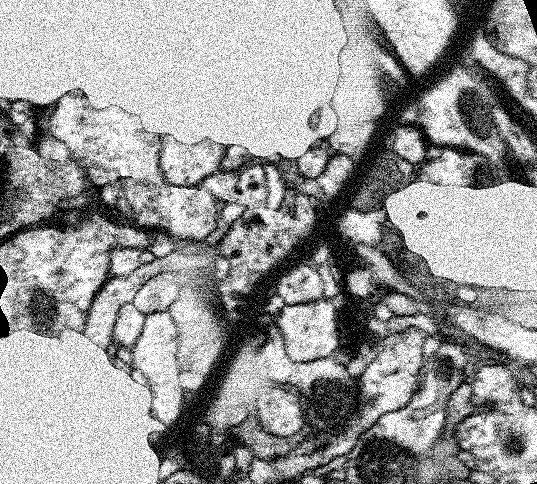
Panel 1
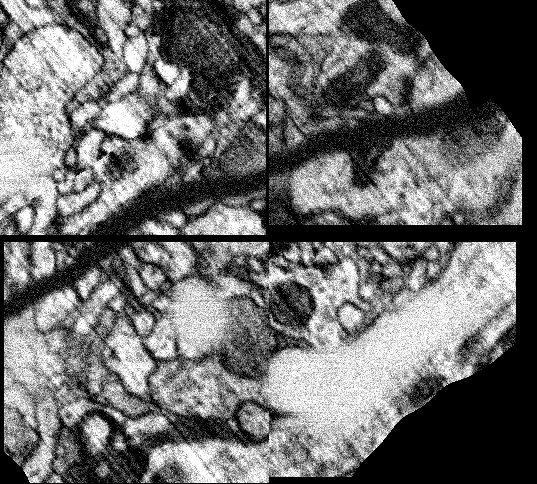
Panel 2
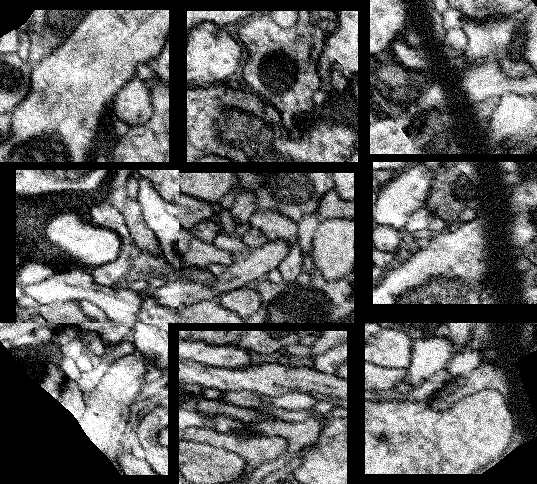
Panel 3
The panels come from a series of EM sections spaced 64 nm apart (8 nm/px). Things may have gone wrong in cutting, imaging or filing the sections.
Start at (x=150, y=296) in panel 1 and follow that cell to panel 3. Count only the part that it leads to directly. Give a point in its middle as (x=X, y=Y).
(x=387, y=349)

